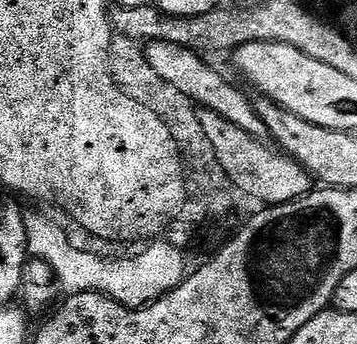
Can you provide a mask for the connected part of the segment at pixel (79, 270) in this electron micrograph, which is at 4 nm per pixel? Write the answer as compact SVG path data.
M28 211L25 219L28 255L51 266L58 287L62 291L64 289L66 295L100 292L127 308L146 308L148 304L154 304L156 300L172 292L185 279L183 252L171 244L152 243L145 248L143 260L134 260L132 264L125 264L120 259L103 259L102 256L79 250L75 242L67 240L64 229L59 224L55 225L49 217L42 216L39 212Z

